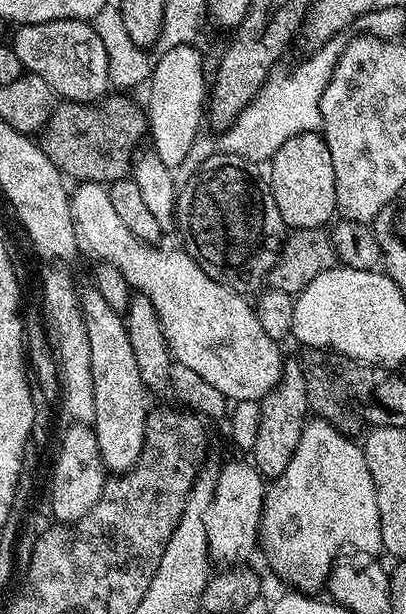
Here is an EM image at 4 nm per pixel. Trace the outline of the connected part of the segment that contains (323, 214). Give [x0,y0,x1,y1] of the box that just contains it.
[267,131,337,231]

